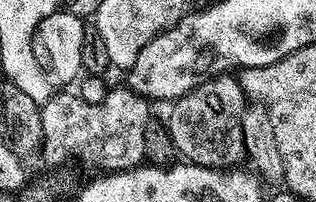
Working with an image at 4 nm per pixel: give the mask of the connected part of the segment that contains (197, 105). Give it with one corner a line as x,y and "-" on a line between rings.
227,74
227,82
217,82
217,76
213,76
211,80
204,80
187,95
172,101
169,128
173,131
174,146
185,155
182,157
188,163
198,164
204,168
234,167
233,158
246,152
239,152
239,148
223,148
237,144
237,140
223,140
223,138
227,134
227,126
235,122
235,116
241,116
246,104
246,93
236,75

